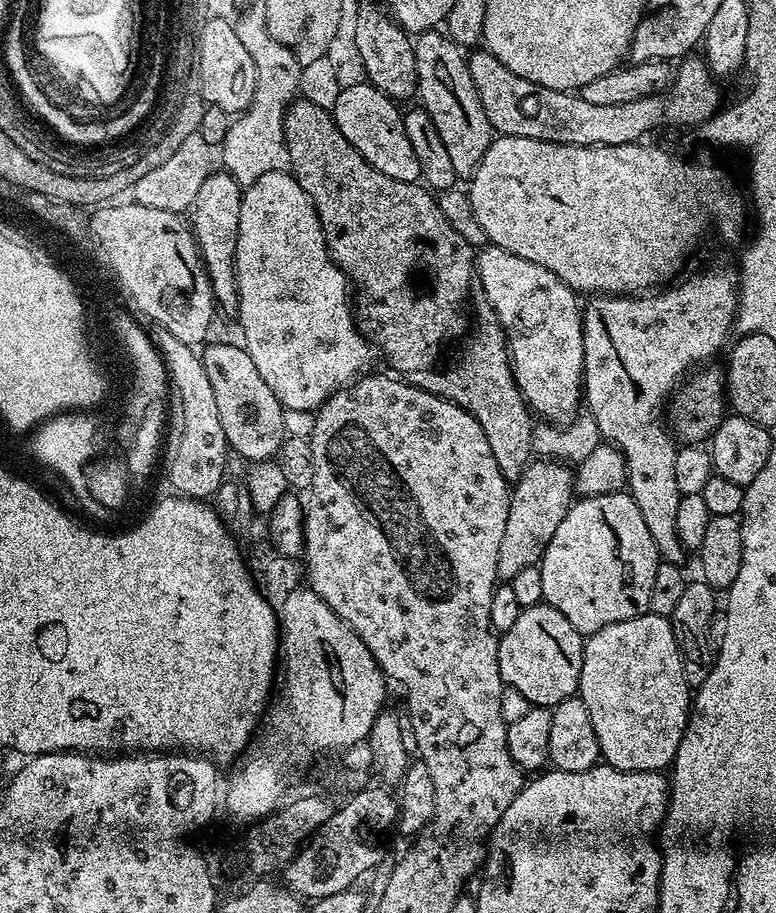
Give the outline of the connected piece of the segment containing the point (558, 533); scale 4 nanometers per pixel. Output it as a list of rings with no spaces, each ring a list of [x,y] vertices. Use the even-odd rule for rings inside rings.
[[[621,490],[585,496],[577,499],[568,509],[566,518],[562,518],[558,530],[554,530],[554,538],[550,538],[539,562],[543,603],[566,614],[566,620],[574,626],[574,630],[582,634],[597,632],[602,630],[602,626],[610,626],[649,611],[657,563],[654,538],[650,538],[650,530],[646,530],[646,522],[642,522],[642,510],[638,510],[632,495]]]

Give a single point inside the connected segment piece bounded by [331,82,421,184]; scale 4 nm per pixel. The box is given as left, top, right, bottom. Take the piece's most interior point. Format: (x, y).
(370, 120)

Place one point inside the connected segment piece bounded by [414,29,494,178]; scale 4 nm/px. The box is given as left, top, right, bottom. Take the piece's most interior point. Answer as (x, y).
(444, 88)

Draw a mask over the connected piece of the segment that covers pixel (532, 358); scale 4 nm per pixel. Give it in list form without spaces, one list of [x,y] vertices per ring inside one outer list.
[[[481,247],[476,271],[504,326],[516,384],[529,409],[537,417],[571,421],[581,411],[584,387],[584,322],[577,293],[546,266],[526,262],[505,248]]]

